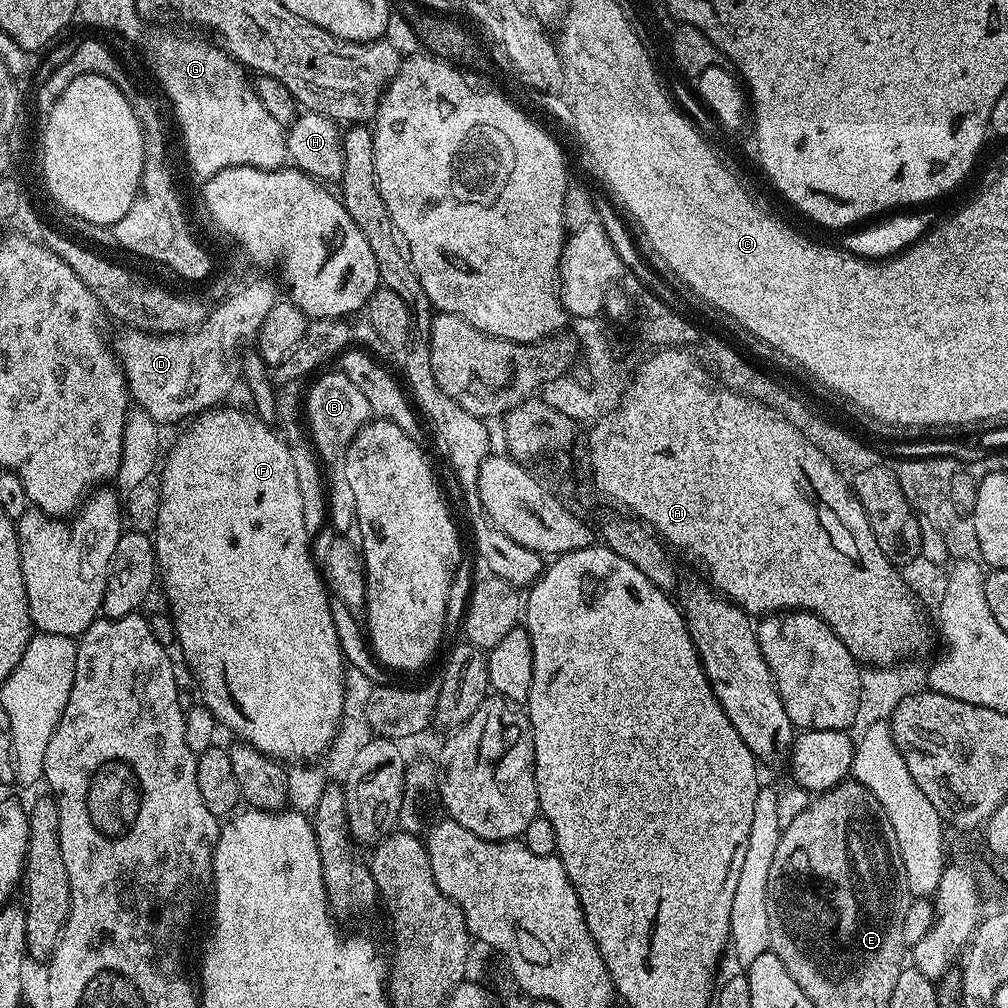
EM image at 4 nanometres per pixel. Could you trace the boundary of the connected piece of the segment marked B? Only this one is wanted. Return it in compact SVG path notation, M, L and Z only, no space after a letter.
M338 370L332 372L321 371L312 385L307 385L306 395L303 397L302 412L306 417L306 431L314 445L315 454L326 468L332 464L340 464L341 458L346 458L348 453L348 441L356 436L358 430L363 428L369 420L373 419L374 413L370 402L366 402L366 394L346 378Z

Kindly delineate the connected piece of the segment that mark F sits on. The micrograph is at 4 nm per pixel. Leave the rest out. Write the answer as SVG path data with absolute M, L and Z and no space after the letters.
M217 406L199 413L187 425L189 428L177 438L176 445L168 452L168 457L163 457L162 467L158 472L160 505L154 531L158 576L162 581L162 588L164 584L162 592L167 599L172 620L176 623L176 644L184 655L193 678L200 683L200 692L204 695L203 707L211 710L223 727L225 724L230 731L237 732L240 735L237 737L243 743L252 745L262 754L279 762L312 762L315 761L312 760L315 756L320 758L327 753L343 718L346 660L343 650L340 649L340 632L336 629L336 620L332 617L331 606L328 605L329 591L321 579L316 561L312 559L310 529L306 526L302 493L298 490L298 474L294 474L288 445L251 411L239 412L236 408L228 407Z

